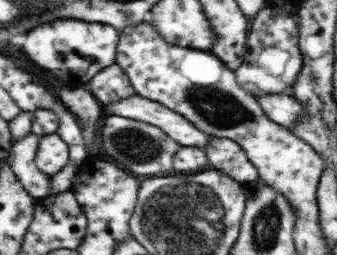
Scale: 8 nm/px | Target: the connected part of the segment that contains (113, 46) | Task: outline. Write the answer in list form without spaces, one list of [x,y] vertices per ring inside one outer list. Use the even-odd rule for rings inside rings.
[[[61,19],[53,24],[32,28],[26,33],[26,40],[21,48],[29,60],[45,70],[71,76],[78,83],[85,84],[93,80],[102,68],[116,62],[119,42],[120,30],[112,25]]]

